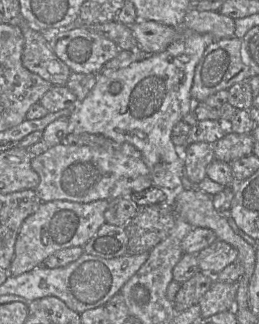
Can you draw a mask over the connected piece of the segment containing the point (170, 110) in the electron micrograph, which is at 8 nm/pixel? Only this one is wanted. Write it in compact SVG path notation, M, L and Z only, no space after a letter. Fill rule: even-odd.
M183 30L180 38L166 50L124 68L97 73L94 87L73 107L68 134L100 134L118 143L134 145L150 170L153 185L166 193L177 192L184 176L184 157L172 142L172 130L194 106L191 87L195 68L205 49L214 41L212 34ZM113 82L121 83L117 94L110 92Z

